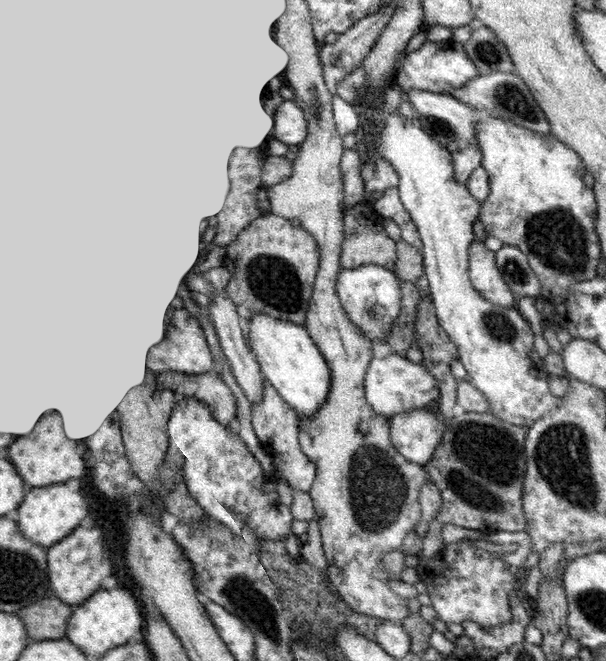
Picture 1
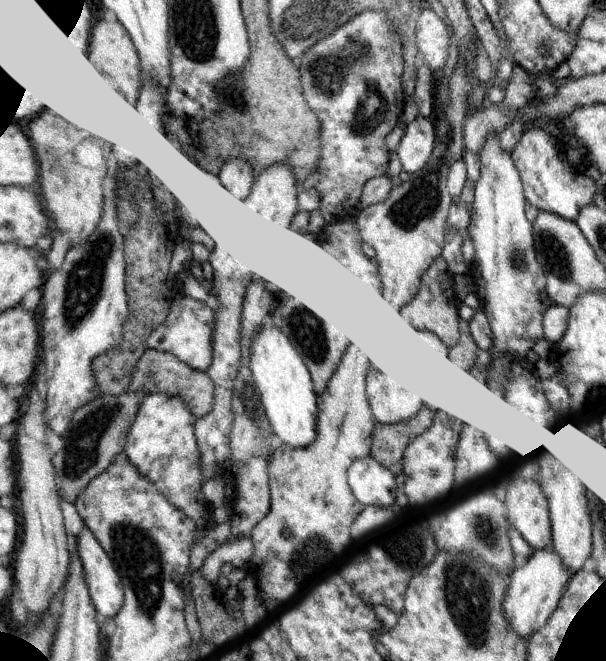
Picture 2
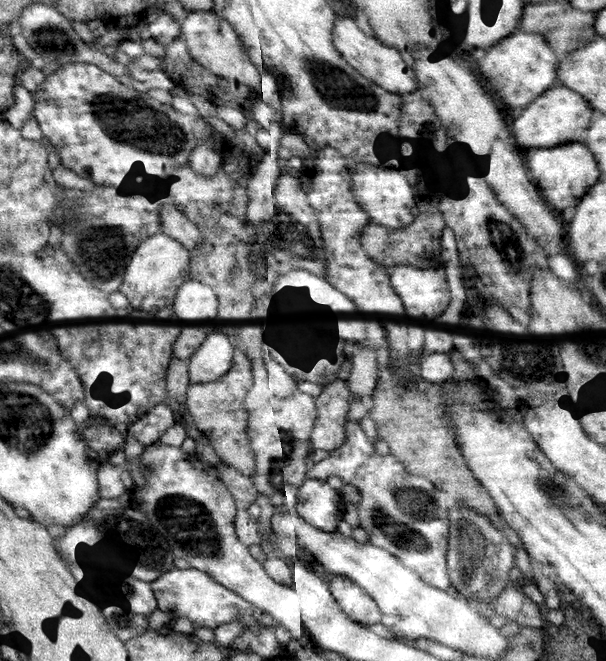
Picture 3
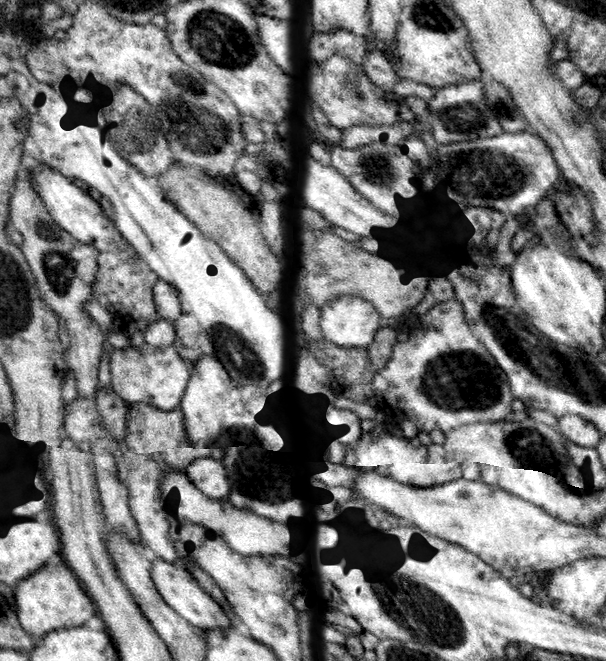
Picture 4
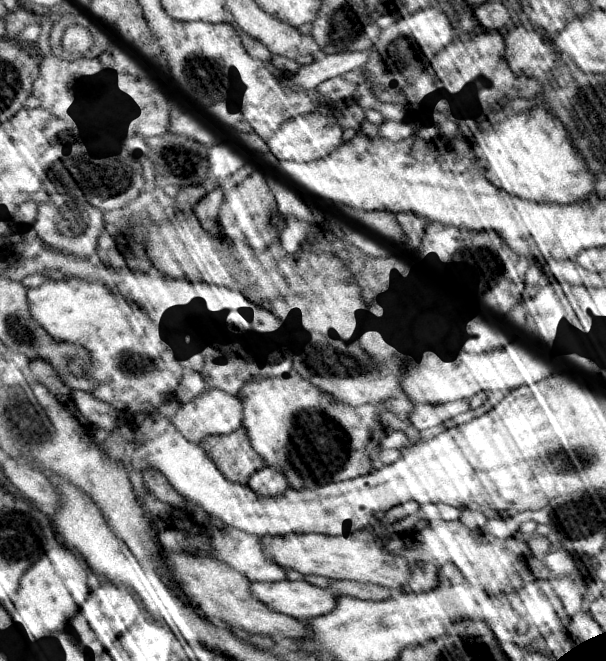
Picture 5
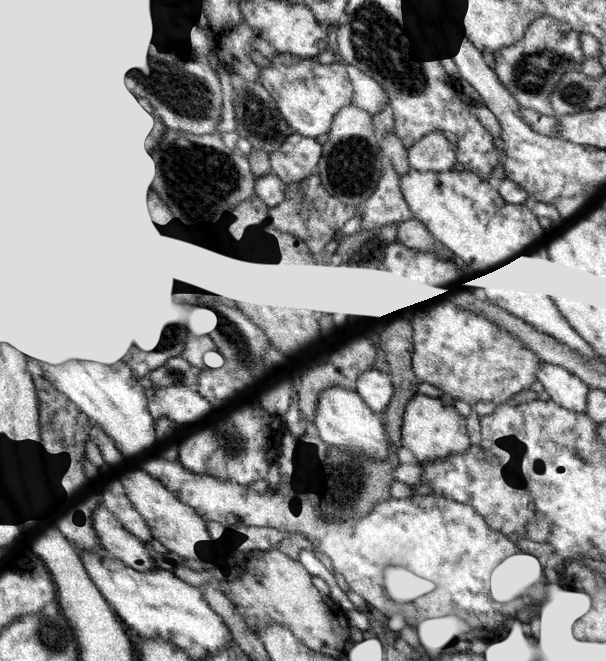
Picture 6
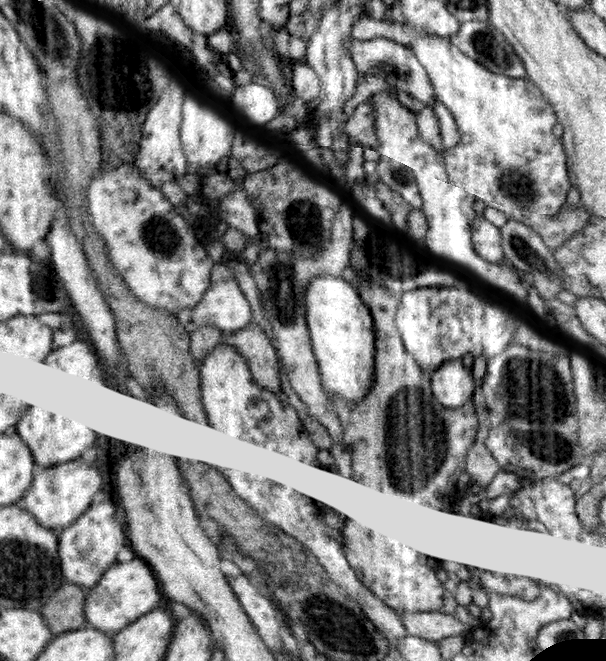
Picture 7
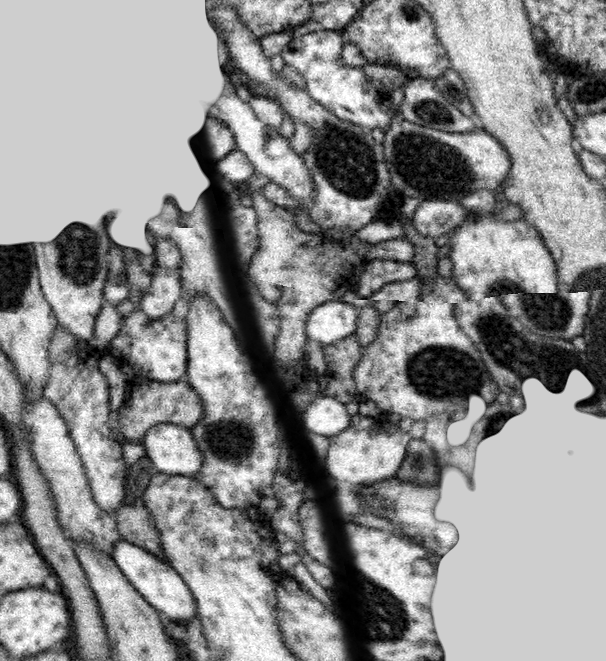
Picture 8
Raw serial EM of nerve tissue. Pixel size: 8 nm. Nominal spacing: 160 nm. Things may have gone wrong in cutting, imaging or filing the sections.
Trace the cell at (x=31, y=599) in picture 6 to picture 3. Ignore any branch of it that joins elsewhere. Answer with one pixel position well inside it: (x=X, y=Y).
(x=518, y=67)

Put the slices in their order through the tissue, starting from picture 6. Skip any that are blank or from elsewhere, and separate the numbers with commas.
6, 5, 4, 8, 3, 2, 1, 7

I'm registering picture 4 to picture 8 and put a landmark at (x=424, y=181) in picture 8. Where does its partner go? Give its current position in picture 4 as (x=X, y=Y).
(x=464, y=191)

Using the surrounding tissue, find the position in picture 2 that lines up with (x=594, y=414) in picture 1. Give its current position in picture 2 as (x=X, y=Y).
(x=517, y=562)

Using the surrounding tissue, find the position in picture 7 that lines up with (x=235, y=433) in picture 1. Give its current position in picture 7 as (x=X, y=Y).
(x=265, y=391)

